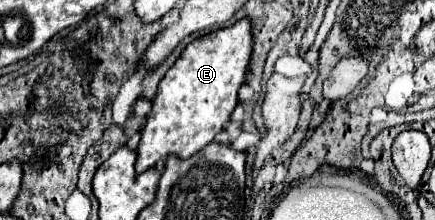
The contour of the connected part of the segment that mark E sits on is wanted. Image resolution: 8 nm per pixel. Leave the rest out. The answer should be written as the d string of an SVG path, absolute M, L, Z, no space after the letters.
M249 20L209 32L185 46L177 62L161 78L157 94L151 100L153 108L145 118L141 142L137 146L137 174L153 168L169 154L189 158L213 142L215 134L223 130L229 122L229 114L237 106L237 90L241 88L247 72L251 46L253 36Z

